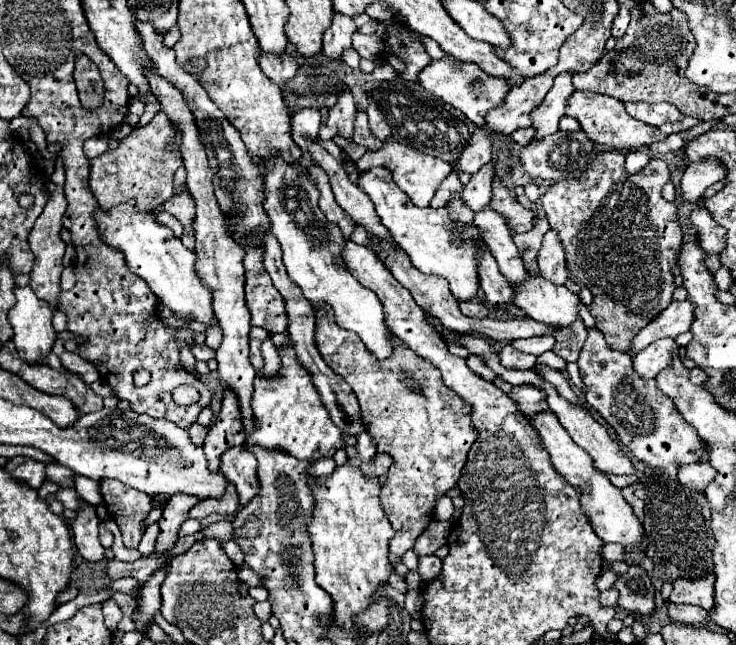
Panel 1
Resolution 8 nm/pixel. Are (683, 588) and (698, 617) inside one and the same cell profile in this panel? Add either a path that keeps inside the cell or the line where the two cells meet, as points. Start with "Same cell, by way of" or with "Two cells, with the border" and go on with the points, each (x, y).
Two cells, with the border (669, 602), (674, 604), (696, 605), (697, 607), (705, 608), (709, 613)

